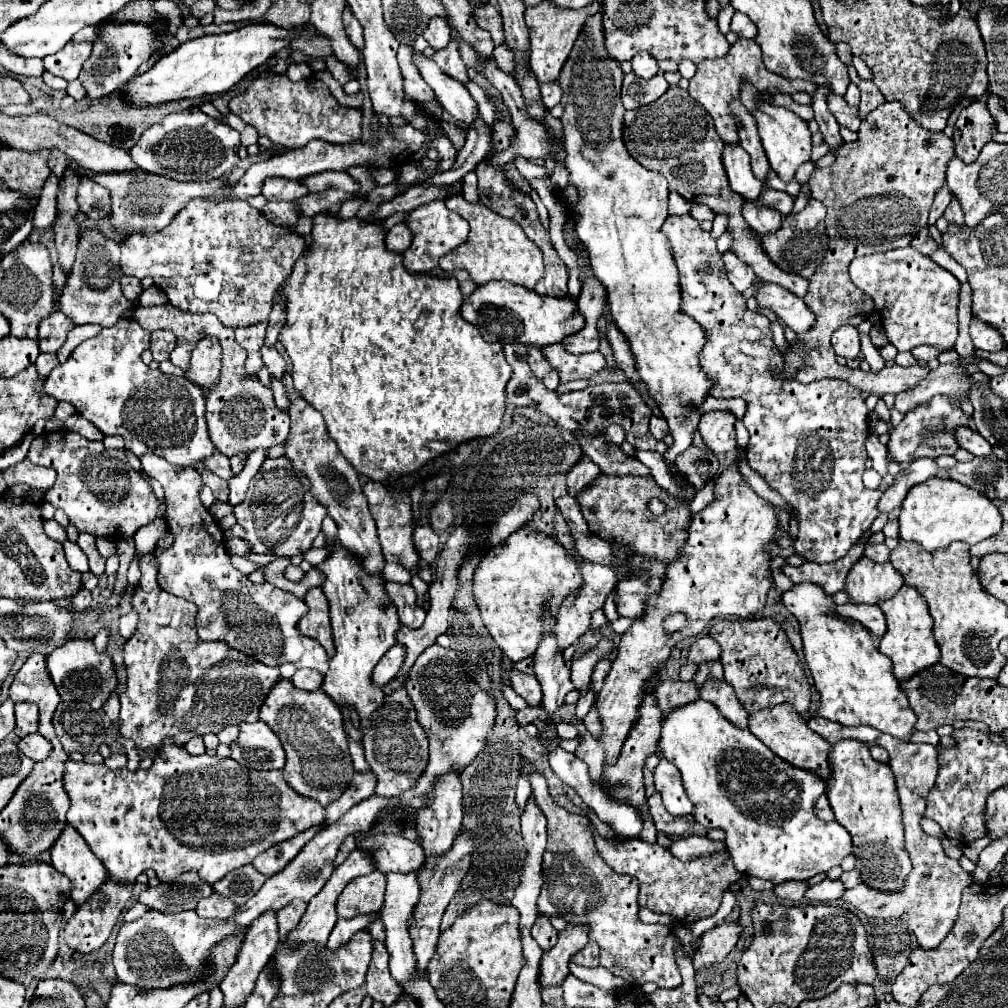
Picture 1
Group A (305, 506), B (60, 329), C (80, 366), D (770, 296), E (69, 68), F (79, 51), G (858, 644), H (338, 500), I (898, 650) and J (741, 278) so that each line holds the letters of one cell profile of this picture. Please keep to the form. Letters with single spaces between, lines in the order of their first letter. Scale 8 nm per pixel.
A
B
C
D
E F
G
H
I
J

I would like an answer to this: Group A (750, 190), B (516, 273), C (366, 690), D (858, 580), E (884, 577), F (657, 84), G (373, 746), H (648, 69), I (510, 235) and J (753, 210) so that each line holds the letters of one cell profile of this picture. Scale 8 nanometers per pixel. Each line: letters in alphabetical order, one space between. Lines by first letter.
A
B I
C
D E
F
G
H
J

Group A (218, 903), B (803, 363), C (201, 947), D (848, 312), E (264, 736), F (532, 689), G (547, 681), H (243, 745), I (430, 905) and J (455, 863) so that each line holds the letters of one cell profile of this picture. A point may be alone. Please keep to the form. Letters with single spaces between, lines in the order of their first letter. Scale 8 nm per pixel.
A
B D
C
E H
F
G
I J

